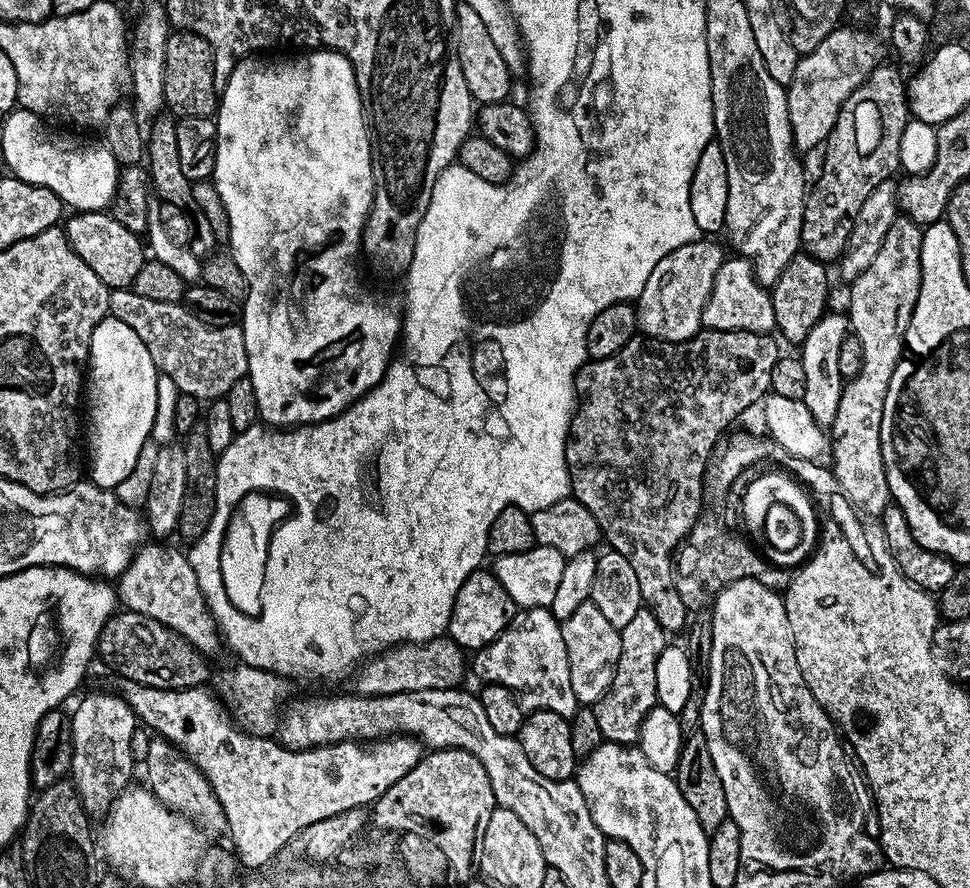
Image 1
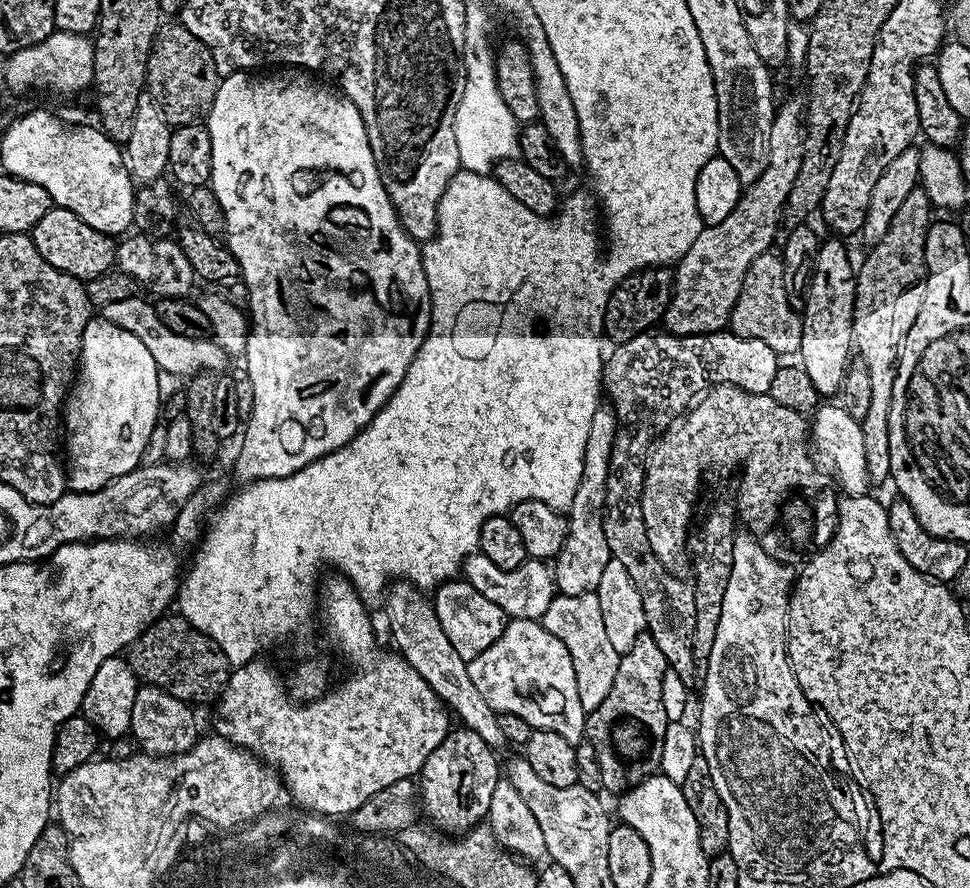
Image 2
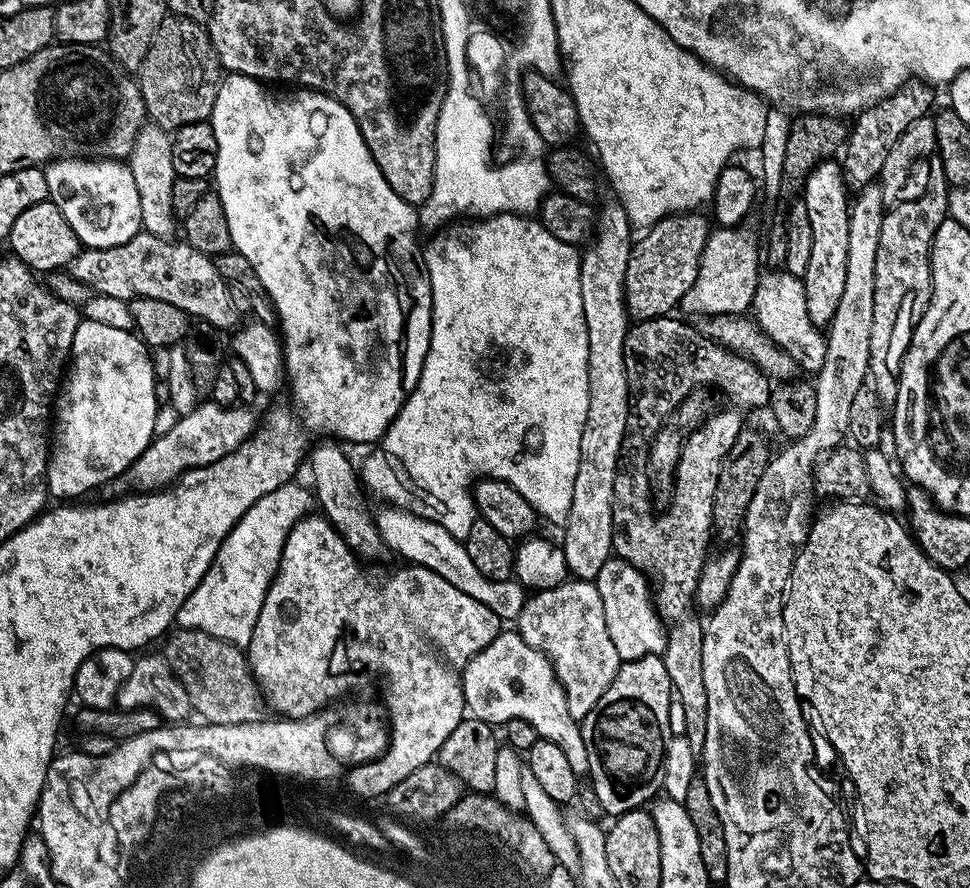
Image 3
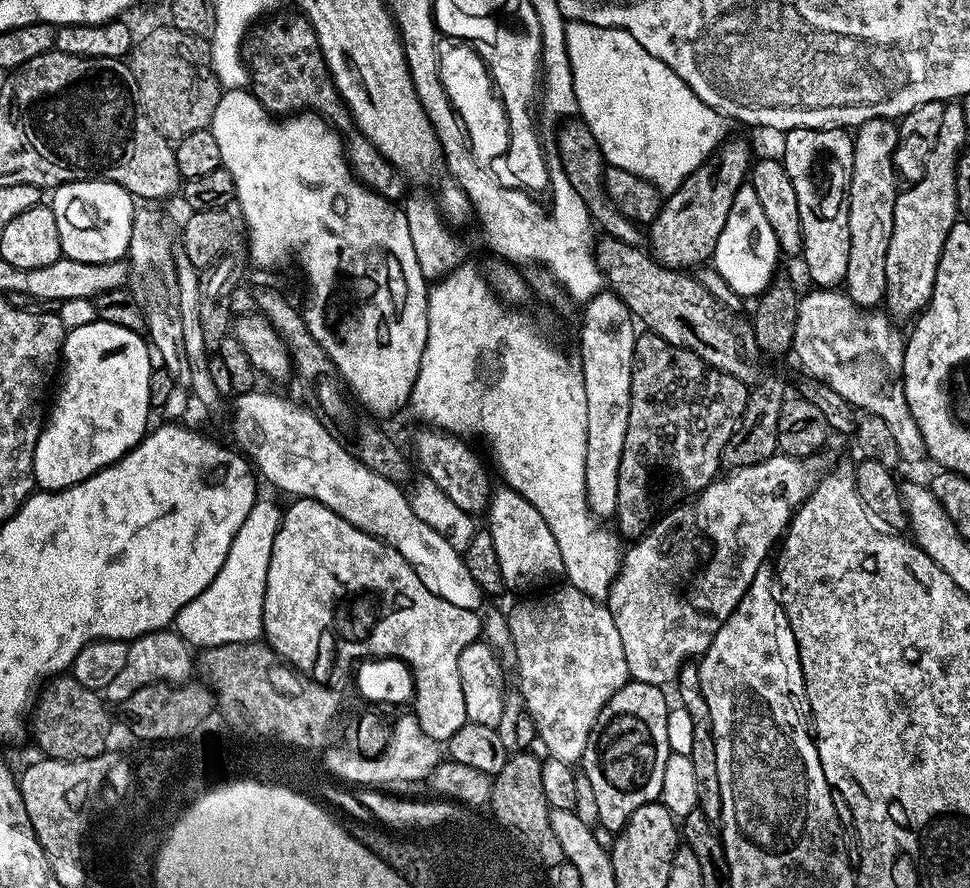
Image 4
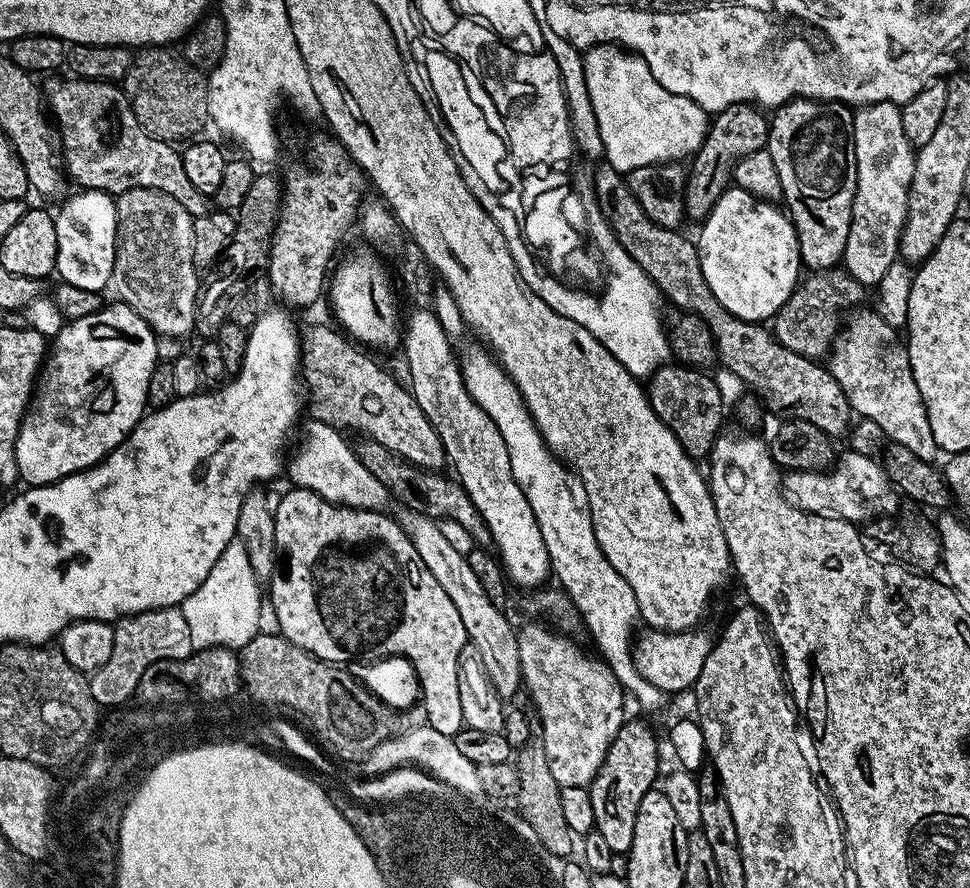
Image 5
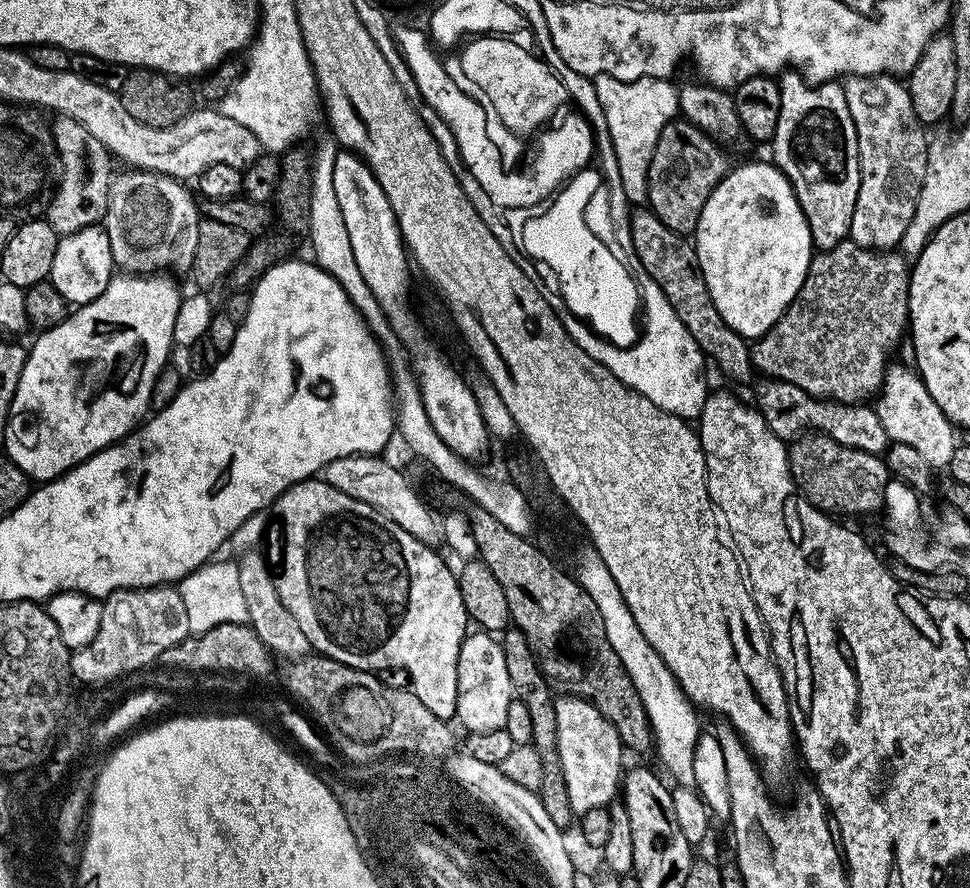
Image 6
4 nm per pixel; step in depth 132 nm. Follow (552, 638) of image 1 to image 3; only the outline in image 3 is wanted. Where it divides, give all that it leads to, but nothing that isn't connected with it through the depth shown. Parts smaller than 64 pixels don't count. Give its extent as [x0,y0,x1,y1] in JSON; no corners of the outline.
[462,630,588,778]

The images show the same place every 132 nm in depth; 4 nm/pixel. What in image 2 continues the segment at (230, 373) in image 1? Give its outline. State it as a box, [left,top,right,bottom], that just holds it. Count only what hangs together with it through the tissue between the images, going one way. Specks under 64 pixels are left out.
[102,295,230,378]

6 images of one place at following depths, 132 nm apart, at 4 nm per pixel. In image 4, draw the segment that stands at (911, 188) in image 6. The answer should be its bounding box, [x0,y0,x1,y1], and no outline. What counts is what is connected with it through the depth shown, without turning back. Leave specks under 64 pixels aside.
[844,116,898,310]

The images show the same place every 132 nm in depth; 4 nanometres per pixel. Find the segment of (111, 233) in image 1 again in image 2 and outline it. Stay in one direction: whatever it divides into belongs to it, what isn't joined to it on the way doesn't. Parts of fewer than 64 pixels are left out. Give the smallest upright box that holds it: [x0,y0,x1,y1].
[30,207,117,282]

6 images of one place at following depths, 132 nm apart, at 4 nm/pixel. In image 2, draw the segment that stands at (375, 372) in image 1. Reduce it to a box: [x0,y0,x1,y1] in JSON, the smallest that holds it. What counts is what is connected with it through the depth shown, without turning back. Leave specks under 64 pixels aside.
[206,70,432,482]

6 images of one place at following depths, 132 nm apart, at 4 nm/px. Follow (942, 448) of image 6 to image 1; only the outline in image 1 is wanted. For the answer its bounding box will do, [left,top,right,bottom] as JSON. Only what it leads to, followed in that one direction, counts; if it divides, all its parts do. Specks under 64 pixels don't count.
[703,258,776,333]

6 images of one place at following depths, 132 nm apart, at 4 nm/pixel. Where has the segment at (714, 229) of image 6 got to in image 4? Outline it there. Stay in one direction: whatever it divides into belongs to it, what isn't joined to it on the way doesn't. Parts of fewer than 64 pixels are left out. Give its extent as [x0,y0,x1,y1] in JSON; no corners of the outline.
[714,186,780,298]

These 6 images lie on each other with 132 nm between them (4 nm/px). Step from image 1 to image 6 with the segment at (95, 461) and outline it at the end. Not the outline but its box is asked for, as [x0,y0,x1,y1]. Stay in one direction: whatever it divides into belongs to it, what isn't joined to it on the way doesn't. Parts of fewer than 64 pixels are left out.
[2,275,182,482]

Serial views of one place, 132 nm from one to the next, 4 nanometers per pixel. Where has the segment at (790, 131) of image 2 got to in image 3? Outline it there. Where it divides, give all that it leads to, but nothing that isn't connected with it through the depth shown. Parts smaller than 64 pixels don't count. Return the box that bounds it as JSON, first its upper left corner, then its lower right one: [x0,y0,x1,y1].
[679,226,762,316]

